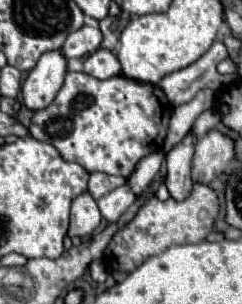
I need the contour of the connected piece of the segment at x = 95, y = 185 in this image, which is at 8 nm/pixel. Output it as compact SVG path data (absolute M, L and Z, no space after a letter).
M93 172L91 178L89 178L89 194L99 200L101 196L109 194L111 190L123 186L127 180L121 178L121 176L109 176L109 174L103 174L103 172Z

